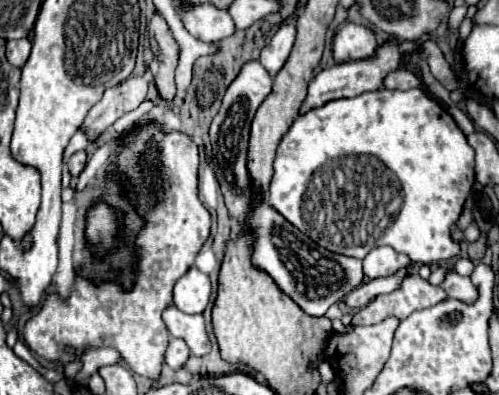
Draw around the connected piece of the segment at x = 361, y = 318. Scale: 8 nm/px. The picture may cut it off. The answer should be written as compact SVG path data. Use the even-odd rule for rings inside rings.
M411 272L409 276L403 278L397 290L389 294L379 294L373 302L369 302L365 308L355 312L351 326L377 324L389 316L405 320L411 312L435 306L445 298L447 294L443 292L441 286L433 286L427 280L423 280L417 272Z

